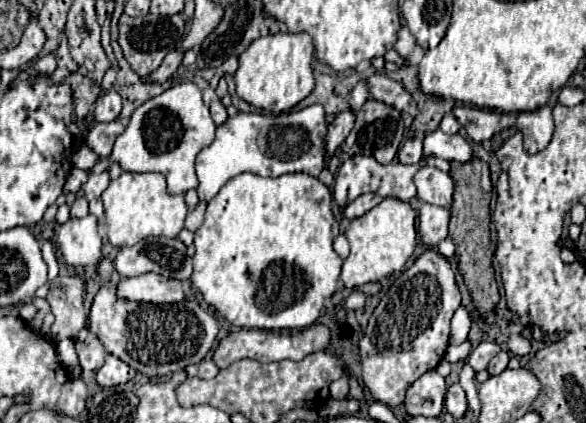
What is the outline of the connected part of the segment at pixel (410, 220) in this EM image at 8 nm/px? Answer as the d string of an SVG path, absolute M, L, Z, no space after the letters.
M387 196L367 214L351 220L349 228L345 230L345 236L351 244L351 254L343 262L343 270L341 270L341 280L345 288L359 288L367 282L377 282L393 274L393 270L403 268L409 256L413 254L417 242L415 218L417 212L411 208L409 202Z

